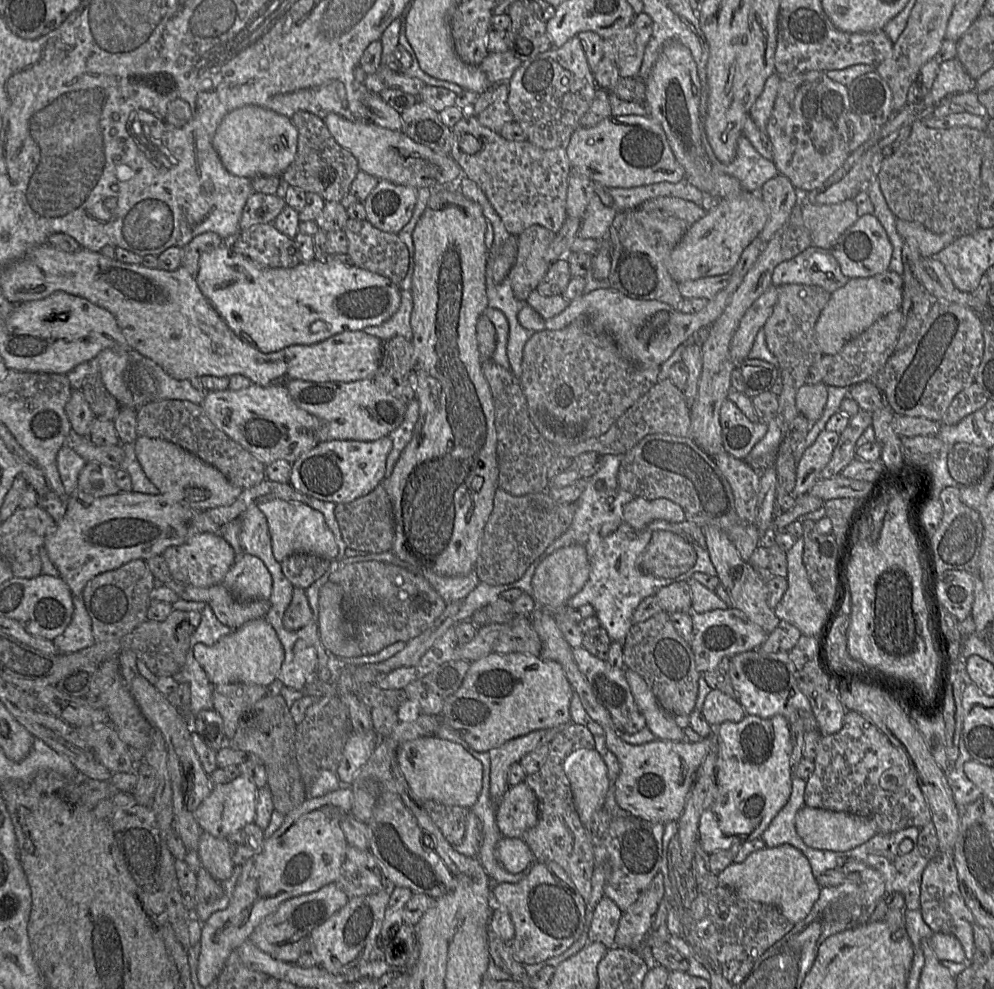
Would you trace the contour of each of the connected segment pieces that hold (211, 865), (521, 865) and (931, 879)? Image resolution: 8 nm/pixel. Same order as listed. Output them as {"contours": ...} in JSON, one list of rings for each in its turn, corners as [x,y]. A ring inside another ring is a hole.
{"contours":[[[[202,832],[197,849],[202,867],[218,882],[227,880],[233,874],[234,864],[226,838],[215,837]]],[[[502,837],[497,844],[496,855],[505,870],[513,874],[524,871],[535,860],[527,844],[516,837]]],[[[939,852],[929,860],[922,875],[920,901],[923,919],[932,932],[955,936],[963,947],[966,963],[972,963],[974,956],[973,926],[976,921],[960,891],[953,854]]]]}

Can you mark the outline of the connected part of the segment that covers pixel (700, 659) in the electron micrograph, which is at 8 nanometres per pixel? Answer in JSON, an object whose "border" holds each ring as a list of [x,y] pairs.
{"border":[[[728,608],[716,609],[704,613],[693,613],[693,640],[690,644],[695,656],[696,668],[702,674],[714,670],[722,658],[757,650],[768,637],[768,634],[752,622],[741,610]]]}

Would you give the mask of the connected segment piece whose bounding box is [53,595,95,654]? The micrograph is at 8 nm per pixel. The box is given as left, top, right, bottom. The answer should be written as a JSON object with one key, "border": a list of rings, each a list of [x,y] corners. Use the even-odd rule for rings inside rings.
{"border":[[[73,595],[72,598],[74,605],[72,620],[64,632],[53,640],[58,654],[74,653],[95,643],[92,621],[82,596]]]}

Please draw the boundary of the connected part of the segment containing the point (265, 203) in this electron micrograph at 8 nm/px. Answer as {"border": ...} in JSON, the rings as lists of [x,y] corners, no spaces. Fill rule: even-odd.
{"border":[[[253,192],[243,208],[240,230],[247,230],[257,224],[273,224],[285,206],[280,196]]]}

